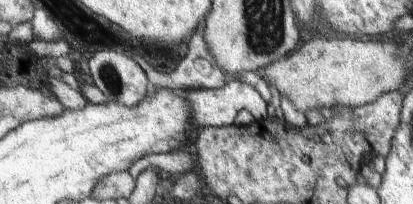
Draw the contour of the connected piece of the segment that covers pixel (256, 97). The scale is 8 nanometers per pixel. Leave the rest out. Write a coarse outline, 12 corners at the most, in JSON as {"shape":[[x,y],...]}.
{"shape":[[232,80],[222,89],[191,89],[198,130],[236,124],[244,110],[270,114],[260,91]]}

